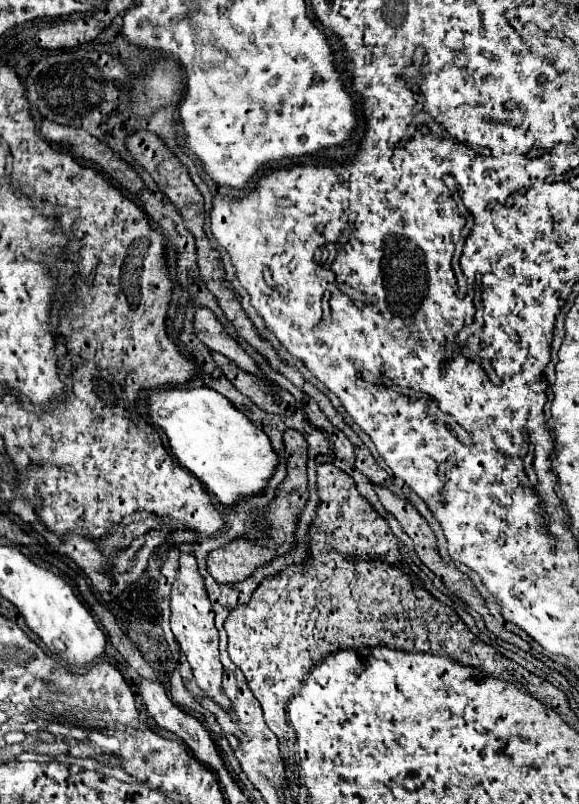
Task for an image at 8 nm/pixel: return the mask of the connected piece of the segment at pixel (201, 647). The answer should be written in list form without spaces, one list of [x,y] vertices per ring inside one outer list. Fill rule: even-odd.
[[[185,553],[179,557],[179,567],[177,567],[177,579],[171,589],[171,631],[181,645],[181,651],[187,655],[187,661],[193,669],[197,685],[221,707],[229,709],[229,699],[221,693],[221,675],[223,675],[223,665],[219,661],[219,649],[217,649],[217,629],[213,621],[213,609],[205,591],[203,577],[197,571],[197,561],[193,555]]]

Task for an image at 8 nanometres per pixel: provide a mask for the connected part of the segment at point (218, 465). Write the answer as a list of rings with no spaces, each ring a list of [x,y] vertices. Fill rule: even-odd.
[[[207,387],[151,389],[145,407],[151,421],[165,431],[173,457],[191,471],[219,503],[233,505],[241,497],[259,493],[273,475],[277,455],[267,435],[217,391]]]

